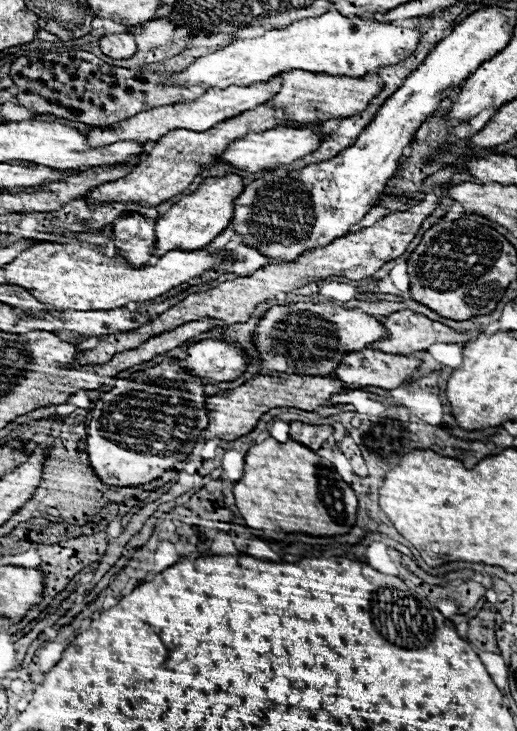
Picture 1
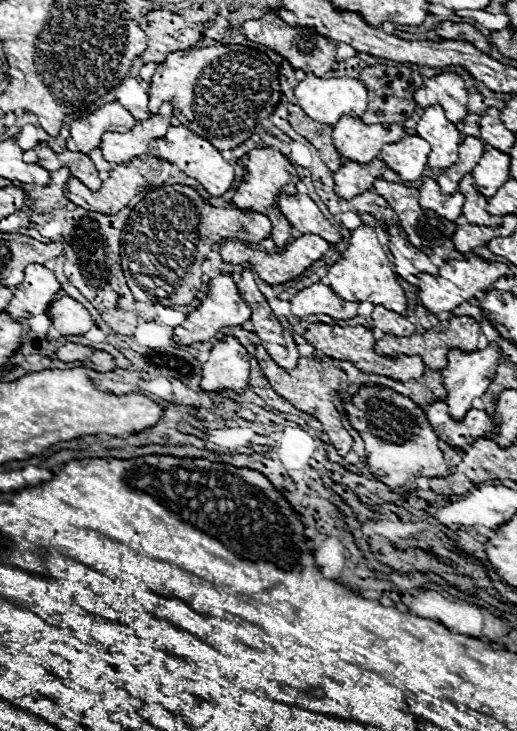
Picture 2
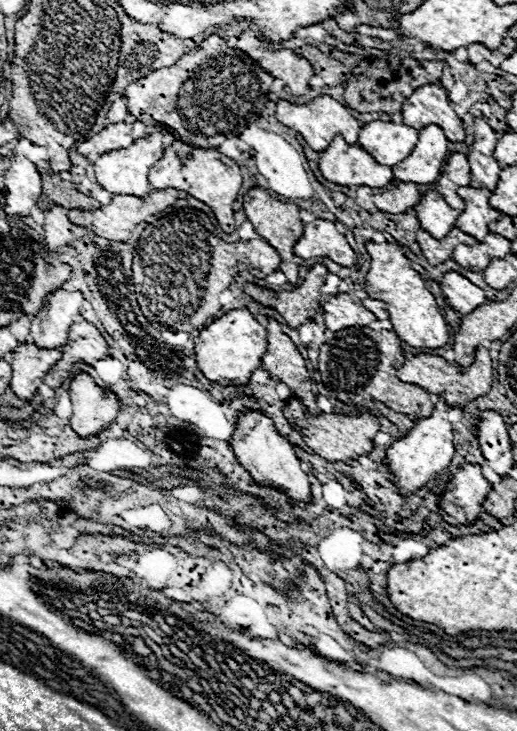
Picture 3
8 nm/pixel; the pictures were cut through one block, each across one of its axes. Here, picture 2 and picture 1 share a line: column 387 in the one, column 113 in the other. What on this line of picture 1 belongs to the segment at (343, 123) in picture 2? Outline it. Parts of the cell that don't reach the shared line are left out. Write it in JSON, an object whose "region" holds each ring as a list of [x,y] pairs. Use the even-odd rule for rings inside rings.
{"region":[[[272,80],[272,82],[256,82],[244,88],[208,88],[208,92],[200,98],[196,98],[194,102],[188,104],[168,104],[168,106],[158,106],[146,112],[136,114],[134,118],[122,120],[118,124],[106,126],[106,128],[92,128],[86,134],[86,142],[90,148],[104,148],[110,146],[114,142],[120,140],[130,140],[130,142],[138,142],[138,144],[146,144],[146,142],[158,142],[160,136],[168,134],[174,128],[186,128],[186,130],[194,130],[194,132],[204,132],[208,128],[212,128],[218,122],[224,122],[232,116],[238,116],[246,110],[254,110],[256,106],[268,102],[274,94],[276,88],[280,86],[280,80]]]}

